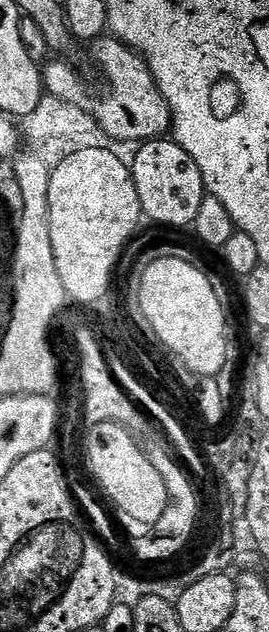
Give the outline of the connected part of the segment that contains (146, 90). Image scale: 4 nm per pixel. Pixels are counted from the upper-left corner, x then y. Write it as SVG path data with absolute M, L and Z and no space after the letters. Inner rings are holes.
M99 39L93 45L94 60L98 63L103 78L106 79L106 93L99 98L98 105L92 108L95 119L114 142L118 140L145 142L165 137L172 128L170 107L164 94L160 94L145 60L121 40L106 39Z

